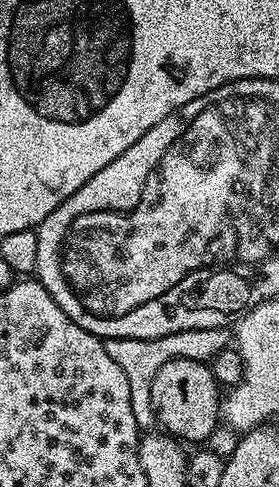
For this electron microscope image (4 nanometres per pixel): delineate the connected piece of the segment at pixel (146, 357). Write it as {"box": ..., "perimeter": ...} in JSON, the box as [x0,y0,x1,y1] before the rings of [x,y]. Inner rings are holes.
{"box":[105,326,231,428],"perimeter":[[[224,326],[196,328],[188,332],[176,332],[172,336],[160,336],[159,338],[105,339],[108,356],[112,356],[112,360],[116,360],[116,364],[120,364],[120,368],[124,368],[124,376],[128,376],[128,392],[132,396],[132,416],[136,416],[136,424],[139,428],[150,428],[155,425],[154,413],[150,407],[150,389],[152,388],[152,379],[156,377],[156,372],[160,372],[162,365],[168,364],[168,360],[177,358],[209,363],[219,352],[229,347],[231,342],[231,331]]]}

